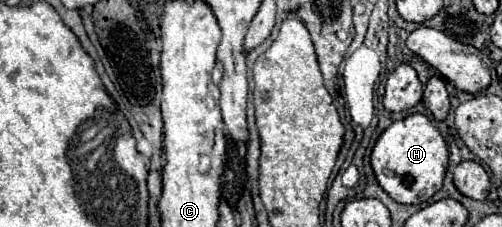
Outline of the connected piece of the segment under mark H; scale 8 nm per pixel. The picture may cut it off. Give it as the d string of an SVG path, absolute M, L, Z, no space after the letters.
M410 114L404 120L390 124L378 138L370 164L378 184L400 204L420 204L432 198L440 188L448 168L448 150L440 132L428 116Z

